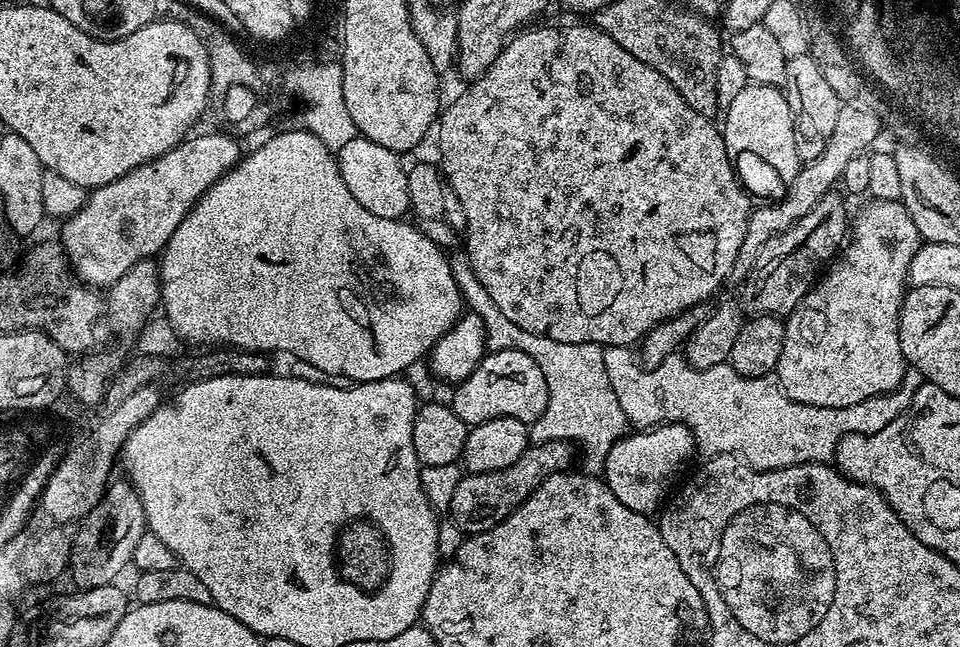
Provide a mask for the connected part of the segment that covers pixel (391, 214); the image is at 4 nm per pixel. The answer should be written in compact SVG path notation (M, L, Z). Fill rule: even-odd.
M357 134L346 142L335 153L336 161L342 174L342 182L346 182L346 190L358 198L361 206L366 206L370 214L378 214L378 218L399 221L410 212L410 190L406 164L403 164L397 153L386 150L386 146L378 146L378 142L370 142Z

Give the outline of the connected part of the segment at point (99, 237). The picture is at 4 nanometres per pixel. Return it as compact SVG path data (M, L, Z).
M204 132L201 136L189 135L178 146L171 148L166 154L122 174L122 178L114 178L114 182L106 182L101 188L93 188L88 192L88 201L73 214L63 221L60 228L59 243L65 253L70 257L79 279L89 286L97 289L107 289L134 262L142 262L159 257L164 247L170 242L174 230L190 214L190 210L200 201L202 194L218 182L231 168L242 159L240 144L235 140L235 135L227 136L224 132Z

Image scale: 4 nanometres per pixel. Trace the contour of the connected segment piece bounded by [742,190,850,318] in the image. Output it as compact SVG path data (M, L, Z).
M839 191L828 192L818 202L818 206L814 206L814 210L806 214L806 218L766 242L759 265L749 272L748 279L742 284L744 296L748 299L746 308L752 316L784 318L804 301L804 296L817 283L818 273L821 271L820 256L835 257L849 235L850 212L848 216L843 199L845 197Z

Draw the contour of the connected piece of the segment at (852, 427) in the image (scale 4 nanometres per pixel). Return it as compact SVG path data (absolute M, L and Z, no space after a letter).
M628 346L605 347L604 356L606 371L610 376L611 385L614 386L619 405L627 414L630 413L633 421L652 419L651 423L656 426L665 422L685 424L692 431L699 451L704 451L708 456L735 454L751 464L753 468L761 470L831 461L843 436L878 434L878 430L890 426L894 418L898 418L908 410L914 394L920 385L925 383L922 373L917 368L909 367L904 373L899 388L895 388L892 392L887 392L884 396L866 398L866 402L858 402L854 406L827 408L794 402L772 376L746 378L738 374L738 370L734 370L729 363L709 368L695 368L683 354L673 354L667 356L658 366L646 368L638 362L633 349Z

